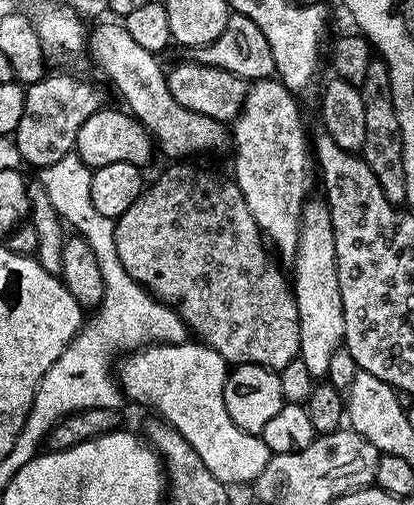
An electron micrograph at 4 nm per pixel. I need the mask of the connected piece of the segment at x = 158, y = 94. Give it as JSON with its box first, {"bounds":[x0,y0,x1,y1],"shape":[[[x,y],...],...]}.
{"bounds":[86,20,230,160],"shape":[[[100,20],[91,27],[86,38],[86,54],[100,65],[105,76],[112,81],[114,89],[125,102],[127,113],[142,123],[152,135],[155,145],[168,160],[184,160],[187,154],[208,154],[211,150],[220,150],[230,142],[230,130],[225,123],[210,120],[190,108],[182,108],[174,96],[170,96],[165,67],[160,67],[157,55],[146,52],[138,45],[130,32],[119,21]]]}

